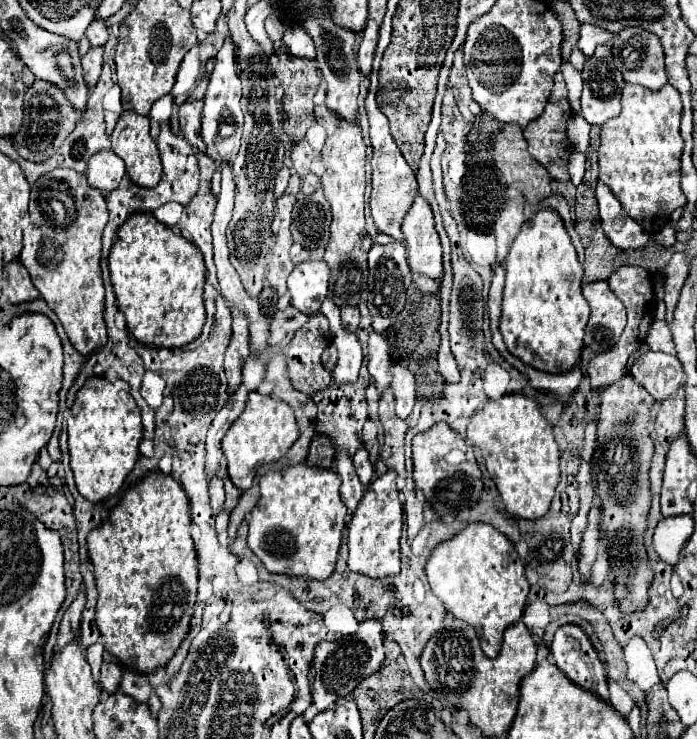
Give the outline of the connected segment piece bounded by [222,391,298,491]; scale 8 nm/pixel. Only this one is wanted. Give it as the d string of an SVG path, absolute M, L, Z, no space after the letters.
M256 391L248 393L244 411L232 423L232 427L222 439L222 453L226 457L228 475L232 483L240 491L248 491L248 487L252 485L256 467L260 467L262 463L272 463L272 461L282 459L296 439L298 439L296 419L294 419L292 409L284 401L274 399L274 397L264 397Z

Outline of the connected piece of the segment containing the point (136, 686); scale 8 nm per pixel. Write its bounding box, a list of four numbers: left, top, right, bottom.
[120,671,152,703]

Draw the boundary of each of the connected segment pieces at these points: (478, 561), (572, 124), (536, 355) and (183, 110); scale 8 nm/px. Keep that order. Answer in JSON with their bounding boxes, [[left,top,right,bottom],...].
[[426,523,530,659],[566,115,590,151],[500,209,590,373],[180,99,204,153]]

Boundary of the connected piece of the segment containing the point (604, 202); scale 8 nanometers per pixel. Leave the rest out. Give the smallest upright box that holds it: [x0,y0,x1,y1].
[596,183,650,249]

